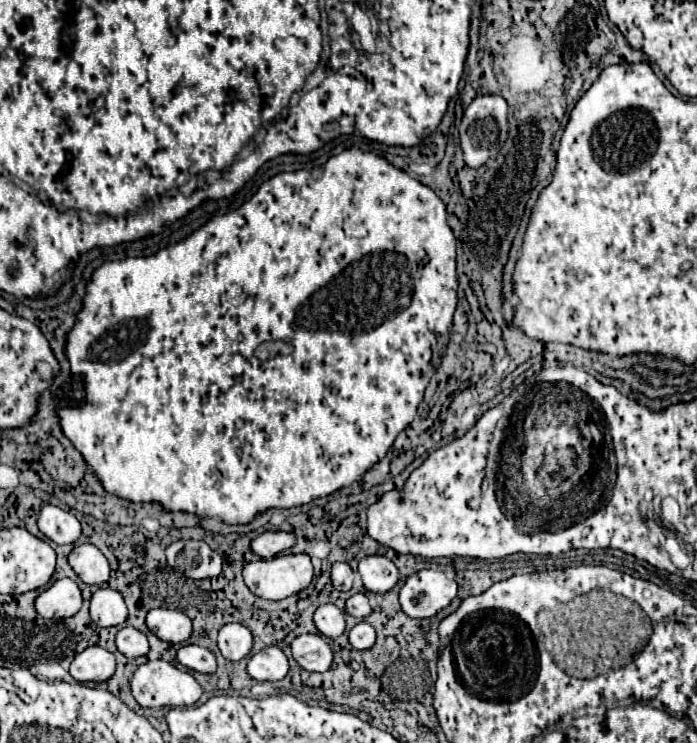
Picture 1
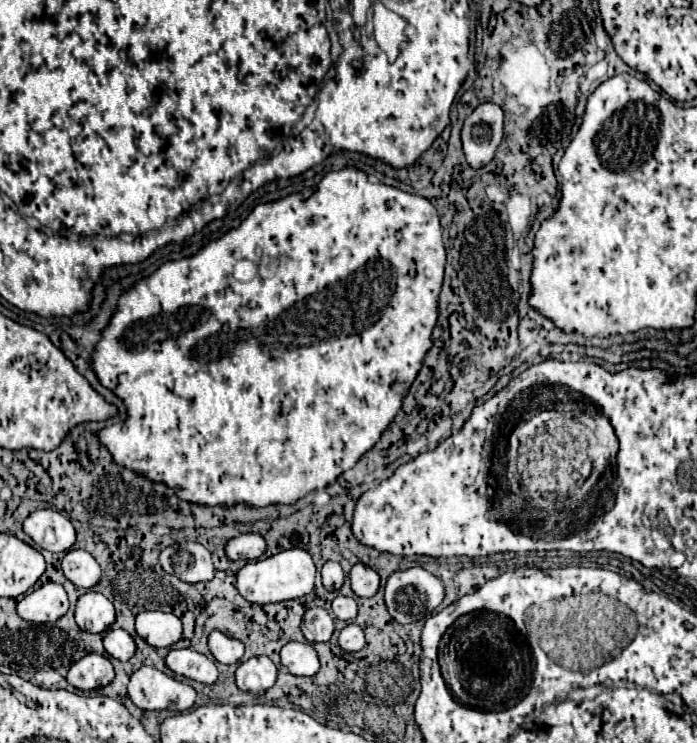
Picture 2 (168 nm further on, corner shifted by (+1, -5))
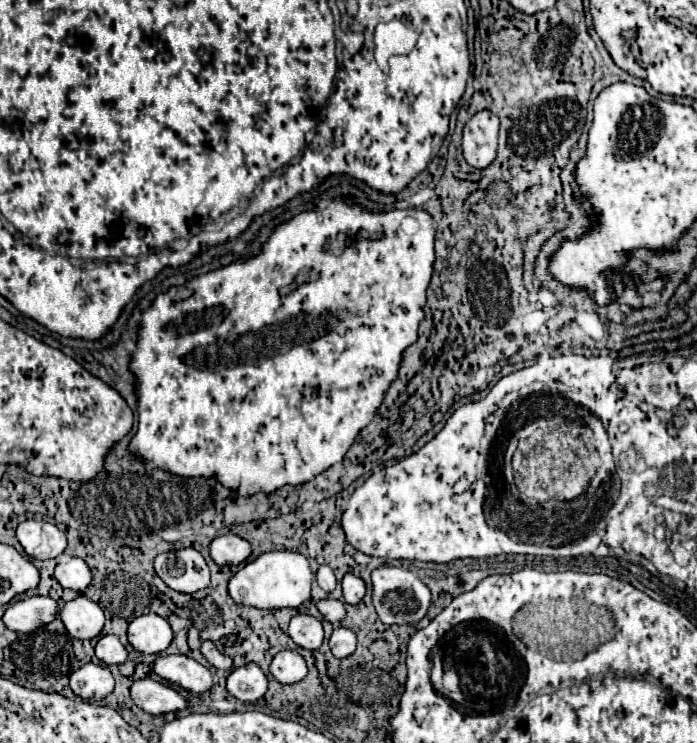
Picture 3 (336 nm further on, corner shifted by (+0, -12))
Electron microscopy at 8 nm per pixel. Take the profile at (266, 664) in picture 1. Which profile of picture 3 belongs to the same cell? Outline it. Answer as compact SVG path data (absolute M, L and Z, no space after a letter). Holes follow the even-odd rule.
M257 664L233 668L227 676L227 692L243 702L255 702L267 692L267 676Z

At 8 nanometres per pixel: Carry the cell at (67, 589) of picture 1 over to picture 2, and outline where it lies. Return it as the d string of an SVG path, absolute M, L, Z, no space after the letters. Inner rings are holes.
M46 583L18 603L18 615L32 623L54 623L66 615L68 607L70 601L64 587L58 583Z

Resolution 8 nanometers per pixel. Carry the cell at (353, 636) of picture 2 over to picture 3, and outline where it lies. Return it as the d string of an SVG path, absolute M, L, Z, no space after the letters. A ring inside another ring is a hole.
M335 628L331 638L329 638L329 648L333 652L335 658L343 658L343 656L349 656L355 652L355 644L357 644L357 638L355 638L355 632L351 632L349 628Z

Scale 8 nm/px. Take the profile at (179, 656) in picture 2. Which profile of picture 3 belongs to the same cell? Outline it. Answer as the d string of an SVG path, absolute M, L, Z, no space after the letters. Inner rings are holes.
M181 654L159 656L153 664L153 670L163 680L181 686L193 694L203 694L213 686L211 672L189 656L181 656Z

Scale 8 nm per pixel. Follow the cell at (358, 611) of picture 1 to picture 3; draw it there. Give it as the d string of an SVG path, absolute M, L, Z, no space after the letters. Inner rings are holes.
M325 598L325 600L319 600L317 602L317 610L323 614L325 620L329 620L331 624L337 624L343 620L345 616L345 608L343 608L343 602L339 600L333 600L333 598Z

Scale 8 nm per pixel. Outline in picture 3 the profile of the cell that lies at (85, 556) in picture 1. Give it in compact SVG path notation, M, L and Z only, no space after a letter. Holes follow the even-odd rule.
M67 558L59 562L55 566L53 576L63 588L71 588L71 590L85 590L91 582L91 572L85 560L81 558Z

